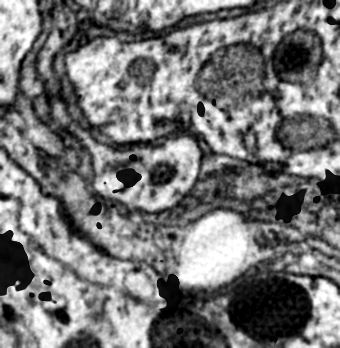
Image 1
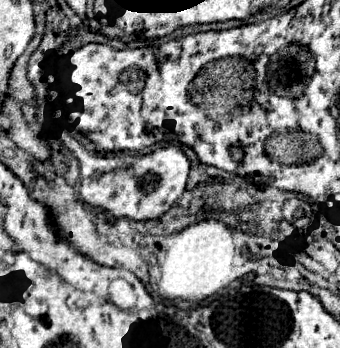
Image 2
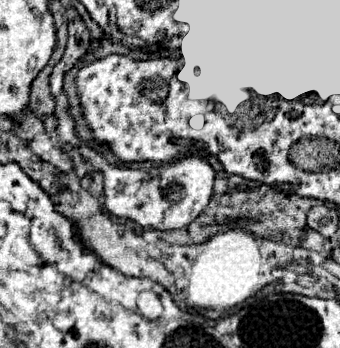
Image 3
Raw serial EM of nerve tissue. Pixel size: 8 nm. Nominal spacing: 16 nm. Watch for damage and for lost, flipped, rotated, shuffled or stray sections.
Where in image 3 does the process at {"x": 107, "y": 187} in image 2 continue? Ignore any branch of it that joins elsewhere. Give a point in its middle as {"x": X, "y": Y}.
{"x": 169, "y": 198}

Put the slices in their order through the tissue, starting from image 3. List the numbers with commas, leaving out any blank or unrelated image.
3, 2, 1

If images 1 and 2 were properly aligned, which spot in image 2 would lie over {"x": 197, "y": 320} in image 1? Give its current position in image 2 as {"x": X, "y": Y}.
{"x": 179, "y": 330}

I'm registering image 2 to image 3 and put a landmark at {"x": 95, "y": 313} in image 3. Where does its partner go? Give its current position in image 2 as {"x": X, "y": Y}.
{"x": 66, "y": 301}

